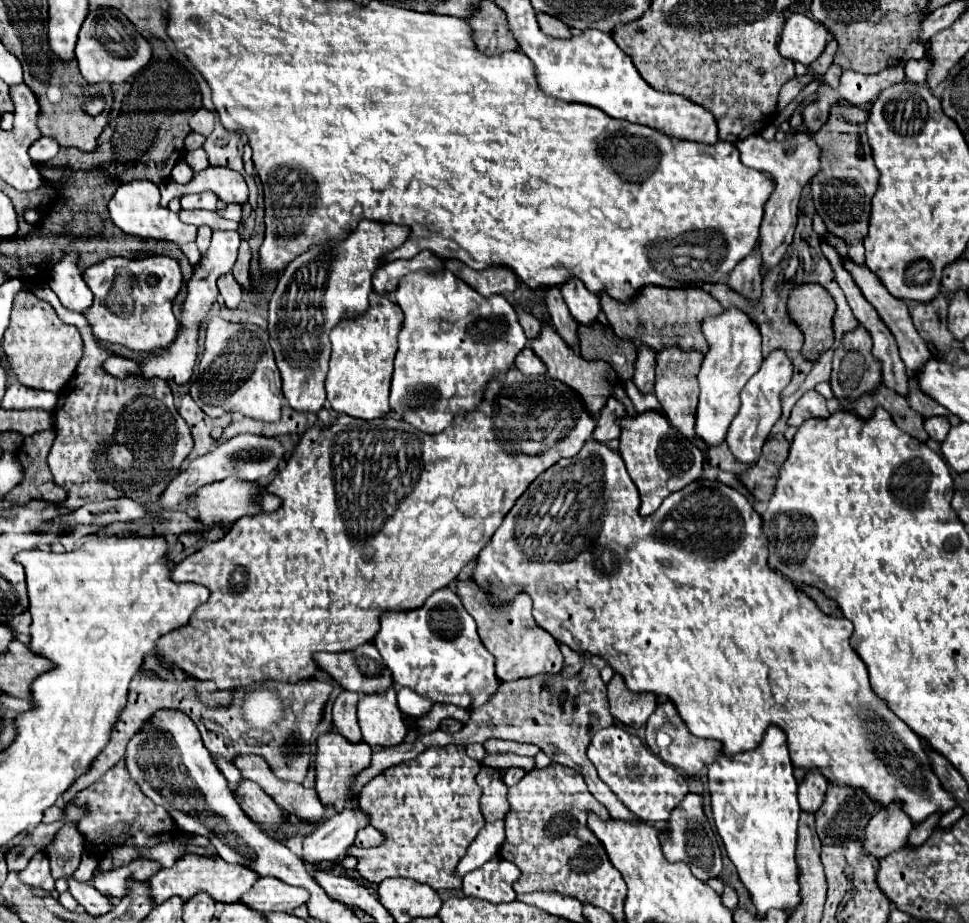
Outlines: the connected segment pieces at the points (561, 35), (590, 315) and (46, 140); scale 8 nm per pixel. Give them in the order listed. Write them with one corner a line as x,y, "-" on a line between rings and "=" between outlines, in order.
537,13
537,21
539,21
539,27
543,29
545,35
551,35
557,39
571,39
573,37
571,29
563,21
559,21
547,13
=
569,281
567,285
563,285
561,295
579,325
589,327
597,321
597,315
601,313
599,297
587,291
587,287
581,281
=
39,137
31,147
29,147
29,157
35,163
45,163
51,161
59,151
59,143
51,137

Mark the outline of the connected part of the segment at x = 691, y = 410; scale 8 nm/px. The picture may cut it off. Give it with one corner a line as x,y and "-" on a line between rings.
677,347
663,349
655,355
657,367
655,367
655,397
659,399
663,411
669,417
669,423
687,439
695,439
695,443
701,449
707,449
701,441
695,437
695,409
697,409
697,395
699,395
699,383
697,373
703,361
703,355
697,351
681,351

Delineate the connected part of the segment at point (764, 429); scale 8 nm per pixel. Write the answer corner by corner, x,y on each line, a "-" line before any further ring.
775,351
763,361
761,369
743,387
743,391
741,391
741,409
735,415
735,419
733,419
731,427
729,427
729,433
727,433
727,443
731,447
731,453
735,457
739,457
739,461
753,465
759,459
761,447
767,441
771,427
781,417
779,393
789,385
791,375
793,375
791,361
787,359
787,355
783,351

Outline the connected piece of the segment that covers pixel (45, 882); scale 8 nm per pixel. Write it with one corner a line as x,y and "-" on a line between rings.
37,853
29,865
19,873
19,879
27,885
39,885
45,891
53,891
53,877
49,873
49,859
45,853

